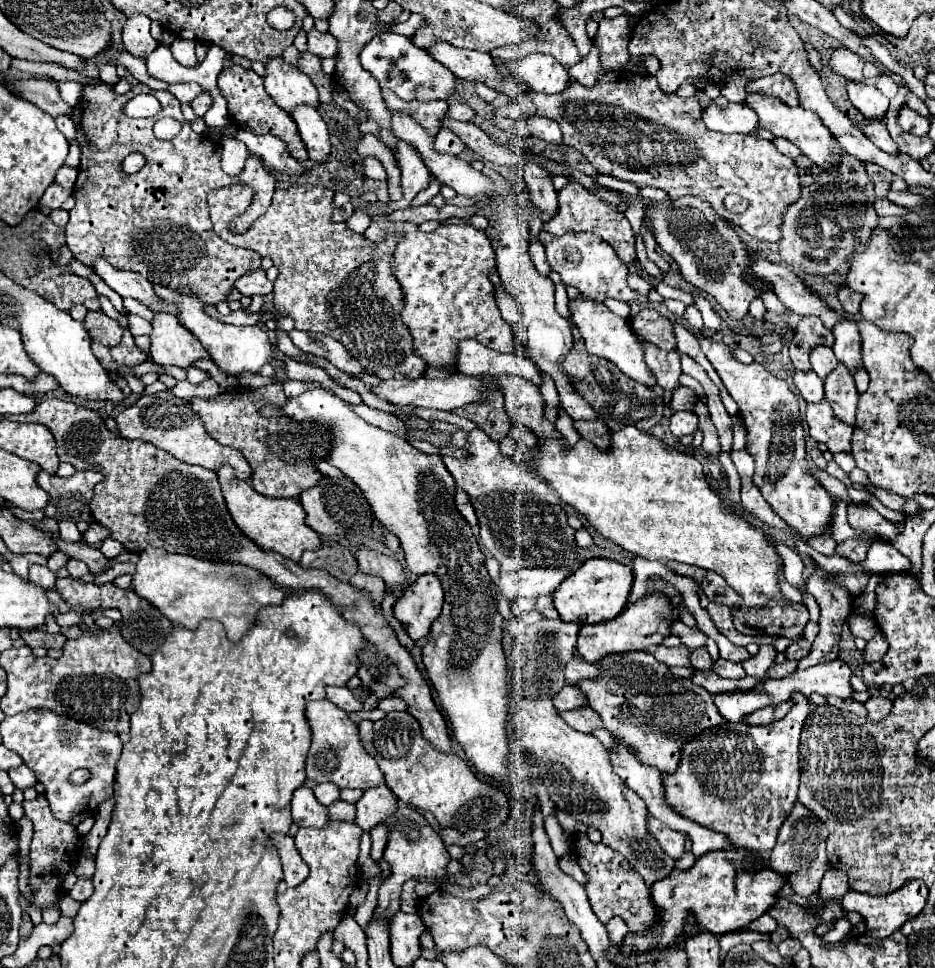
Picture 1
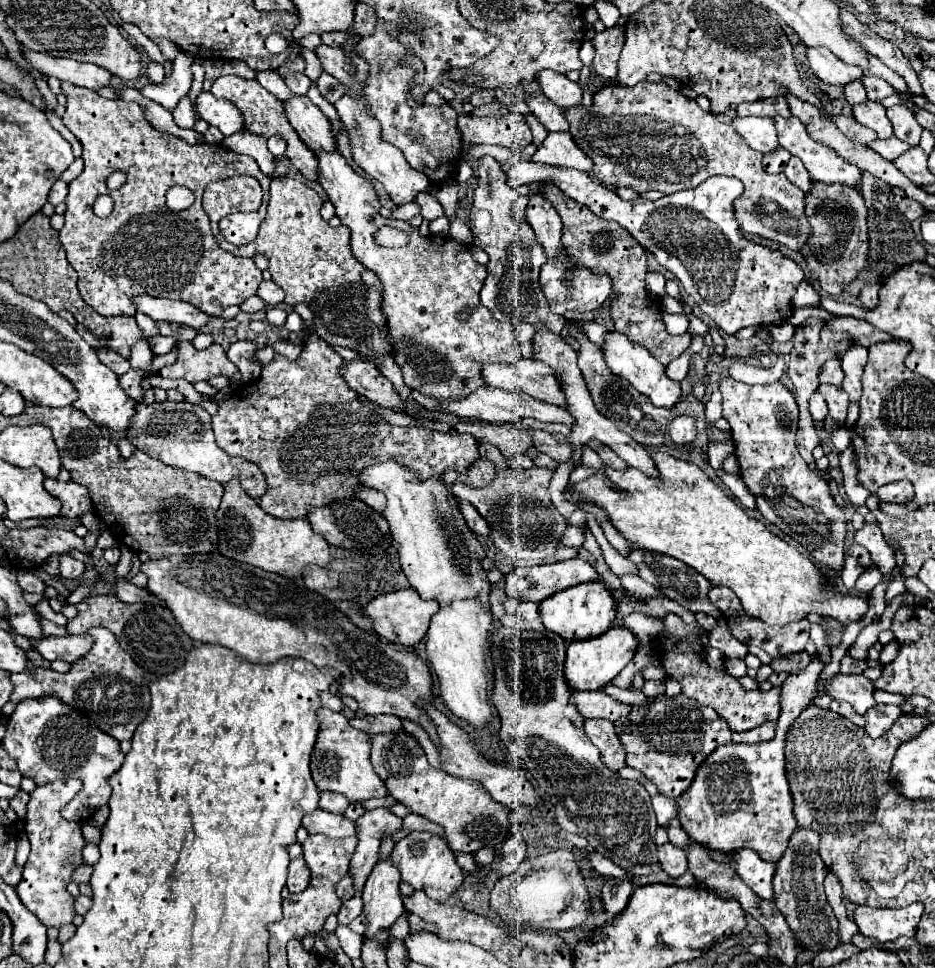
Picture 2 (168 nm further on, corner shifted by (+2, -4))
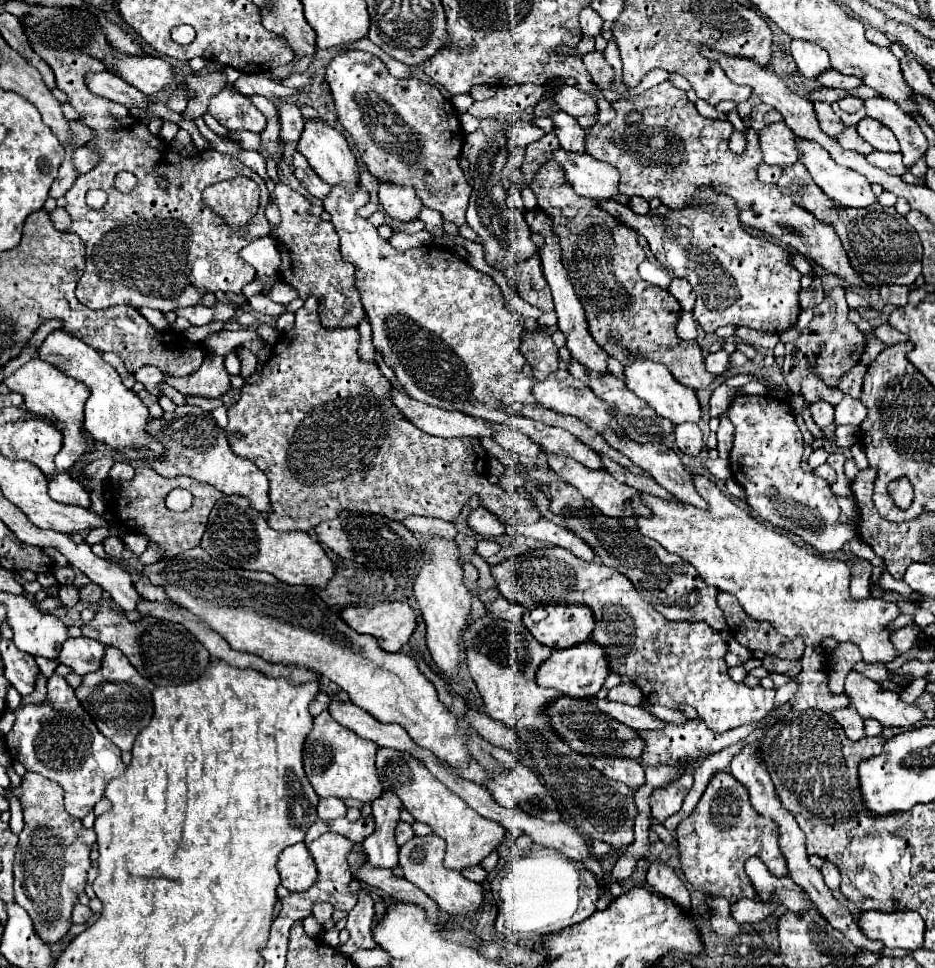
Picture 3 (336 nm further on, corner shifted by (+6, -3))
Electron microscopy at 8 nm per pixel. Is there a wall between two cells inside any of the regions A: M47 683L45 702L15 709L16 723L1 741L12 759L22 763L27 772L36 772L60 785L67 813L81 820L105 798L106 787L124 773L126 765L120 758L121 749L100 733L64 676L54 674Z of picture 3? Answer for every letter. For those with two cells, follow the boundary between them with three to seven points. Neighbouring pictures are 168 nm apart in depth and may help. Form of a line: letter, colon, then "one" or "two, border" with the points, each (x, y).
A: one

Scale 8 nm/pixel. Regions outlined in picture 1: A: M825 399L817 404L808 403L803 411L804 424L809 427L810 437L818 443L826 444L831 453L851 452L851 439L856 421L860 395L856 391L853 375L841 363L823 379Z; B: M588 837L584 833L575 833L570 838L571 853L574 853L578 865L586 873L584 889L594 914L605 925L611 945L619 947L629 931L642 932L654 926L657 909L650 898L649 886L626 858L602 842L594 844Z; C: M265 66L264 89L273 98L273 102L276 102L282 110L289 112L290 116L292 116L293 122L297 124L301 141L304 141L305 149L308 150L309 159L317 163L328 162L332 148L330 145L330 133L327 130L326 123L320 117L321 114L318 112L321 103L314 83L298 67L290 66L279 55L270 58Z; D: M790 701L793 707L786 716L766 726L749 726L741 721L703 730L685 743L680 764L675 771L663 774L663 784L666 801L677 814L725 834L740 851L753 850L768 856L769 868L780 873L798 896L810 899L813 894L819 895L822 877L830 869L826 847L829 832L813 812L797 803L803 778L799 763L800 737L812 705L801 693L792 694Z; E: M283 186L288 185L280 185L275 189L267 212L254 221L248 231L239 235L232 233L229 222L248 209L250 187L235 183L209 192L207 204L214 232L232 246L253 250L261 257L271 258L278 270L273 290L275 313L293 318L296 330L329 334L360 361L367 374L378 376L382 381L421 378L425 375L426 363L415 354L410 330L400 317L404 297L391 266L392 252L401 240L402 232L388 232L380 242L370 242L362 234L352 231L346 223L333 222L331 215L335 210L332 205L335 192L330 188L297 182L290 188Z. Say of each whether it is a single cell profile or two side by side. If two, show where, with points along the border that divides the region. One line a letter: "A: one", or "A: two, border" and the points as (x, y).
A: two, border (826, 399), (834, 415), (852, 427)
B: two, border (605, 925), (612, 917), (618, 916), (627, 925), (628, 931)
C: two, border (317, 109), (311, 105), (301, 104), (290, 113)
D: two, border (796, 802), (783, 820), (778, 830), (776, 841), (768, 855)
E: one

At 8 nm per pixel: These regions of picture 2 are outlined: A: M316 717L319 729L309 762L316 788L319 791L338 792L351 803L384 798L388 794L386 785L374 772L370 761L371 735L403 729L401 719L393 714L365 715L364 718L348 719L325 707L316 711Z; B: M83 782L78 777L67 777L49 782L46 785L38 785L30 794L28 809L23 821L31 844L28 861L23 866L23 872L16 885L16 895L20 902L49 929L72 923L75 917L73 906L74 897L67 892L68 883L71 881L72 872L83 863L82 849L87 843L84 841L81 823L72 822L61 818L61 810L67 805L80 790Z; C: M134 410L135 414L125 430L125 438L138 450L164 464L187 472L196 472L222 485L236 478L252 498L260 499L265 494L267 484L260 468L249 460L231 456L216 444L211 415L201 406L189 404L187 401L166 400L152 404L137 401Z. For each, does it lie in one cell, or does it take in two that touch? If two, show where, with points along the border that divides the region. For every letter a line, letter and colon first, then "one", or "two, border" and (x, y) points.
A: two, border (349, 719), (349, 723), (354, 728), (370, 735)
B: one
C: one

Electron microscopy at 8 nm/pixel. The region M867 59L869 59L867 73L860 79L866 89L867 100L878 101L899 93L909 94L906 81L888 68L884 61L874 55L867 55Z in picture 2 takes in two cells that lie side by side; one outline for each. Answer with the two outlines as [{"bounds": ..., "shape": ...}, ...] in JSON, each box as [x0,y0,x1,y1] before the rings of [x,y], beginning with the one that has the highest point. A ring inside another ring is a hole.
[{"bounds":[867,55,909,95],"shape":[[[867,55],[867,59],[869,59],[867,74],[886,80],[894,88],[896,95],[909,94],[906,81],[903,81],[903,78],[899,77],[894,70],[888,68],[884,61],[874,55]]]},{"bounds":[860,73,896,101],"shape":[[[864,73],[860,81],[866,89],[867,100],[878,101],[888,98],[888,96],[896,96],[894,88],[886,80],[882,80],[882,78]]]}]

